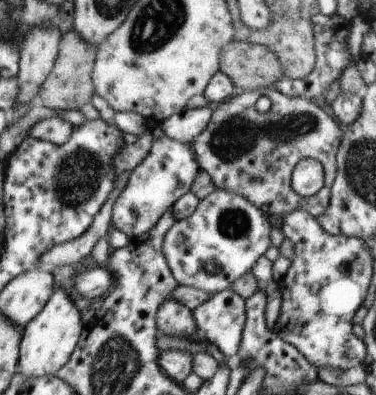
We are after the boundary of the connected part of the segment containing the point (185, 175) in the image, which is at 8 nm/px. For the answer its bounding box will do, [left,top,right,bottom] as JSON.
[112,132,200,238]

